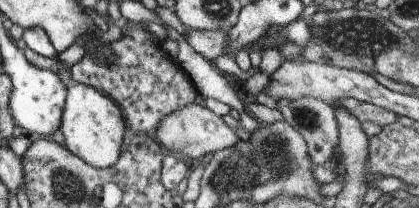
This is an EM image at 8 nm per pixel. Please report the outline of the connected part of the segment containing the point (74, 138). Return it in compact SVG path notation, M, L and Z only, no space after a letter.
M70 83L65 95L65 102L62 106L62 113L60 116L59 130L64 139L64 149L68 150L73 156L80 158L89 166L96 169L104 169L116 163L118 154L120 153L120 146L123 140L125 125L123 124L123 117L119 112L116 104L106 96L102 96L98 90L95 90L89 85L81 83Z

